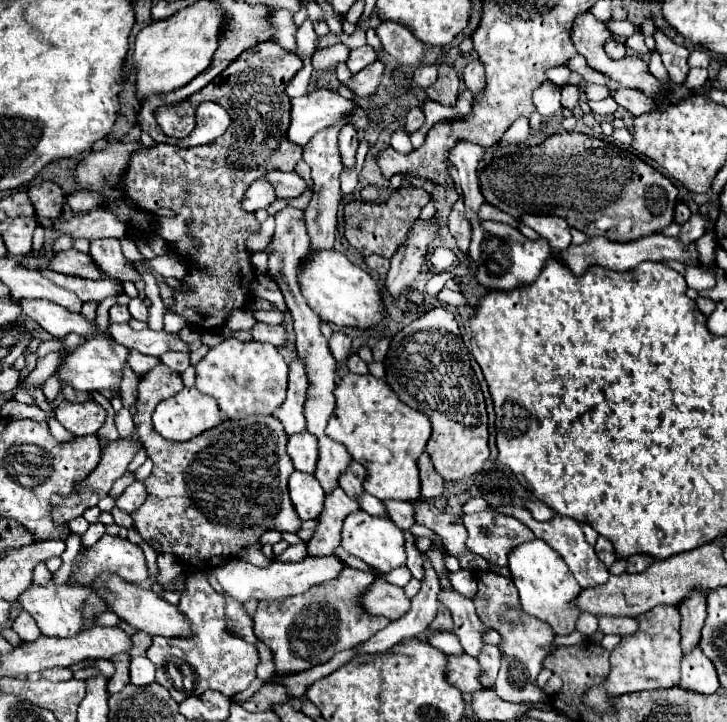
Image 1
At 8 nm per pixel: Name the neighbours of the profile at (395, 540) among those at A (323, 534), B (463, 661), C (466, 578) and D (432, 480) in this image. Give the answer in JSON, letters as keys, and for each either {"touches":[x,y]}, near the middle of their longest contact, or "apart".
{"A":{"touches":[342,524]},"B":"apart","C":"apart","D":"apart"}

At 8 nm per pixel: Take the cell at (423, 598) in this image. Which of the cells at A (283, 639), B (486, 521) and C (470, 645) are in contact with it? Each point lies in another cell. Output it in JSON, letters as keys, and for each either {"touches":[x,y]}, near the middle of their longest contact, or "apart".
{"A":{"touches":[372,636]},"B":"apart","C":{"touches":[437,596]}}

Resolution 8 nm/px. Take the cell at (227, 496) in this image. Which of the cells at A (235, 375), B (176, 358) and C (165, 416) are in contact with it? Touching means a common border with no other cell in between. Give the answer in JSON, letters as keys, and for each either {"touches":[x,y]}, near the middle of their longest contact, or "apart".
{"A":{"touches":[250,415]},"B":{"touches":[170,367]},"C":{"touches":[171,439]}}

